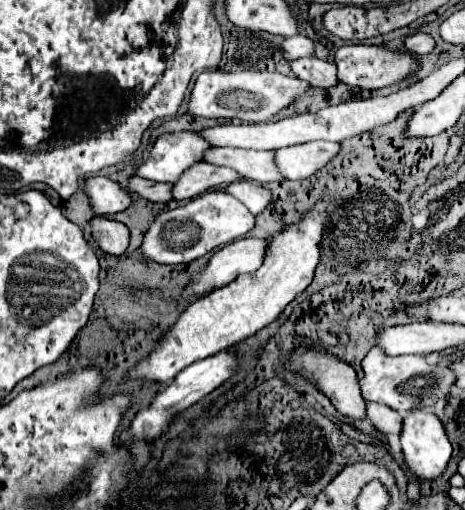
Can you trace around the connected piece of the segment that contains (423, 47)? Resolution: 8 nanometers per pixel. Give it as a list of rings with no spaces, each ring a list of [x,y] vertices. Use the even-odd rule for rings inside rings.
[[[414,33],[402,41],[402,49],[408,53],[418,53],[418,55],[430,53],[434,49],[434,39],[426,33]]]

